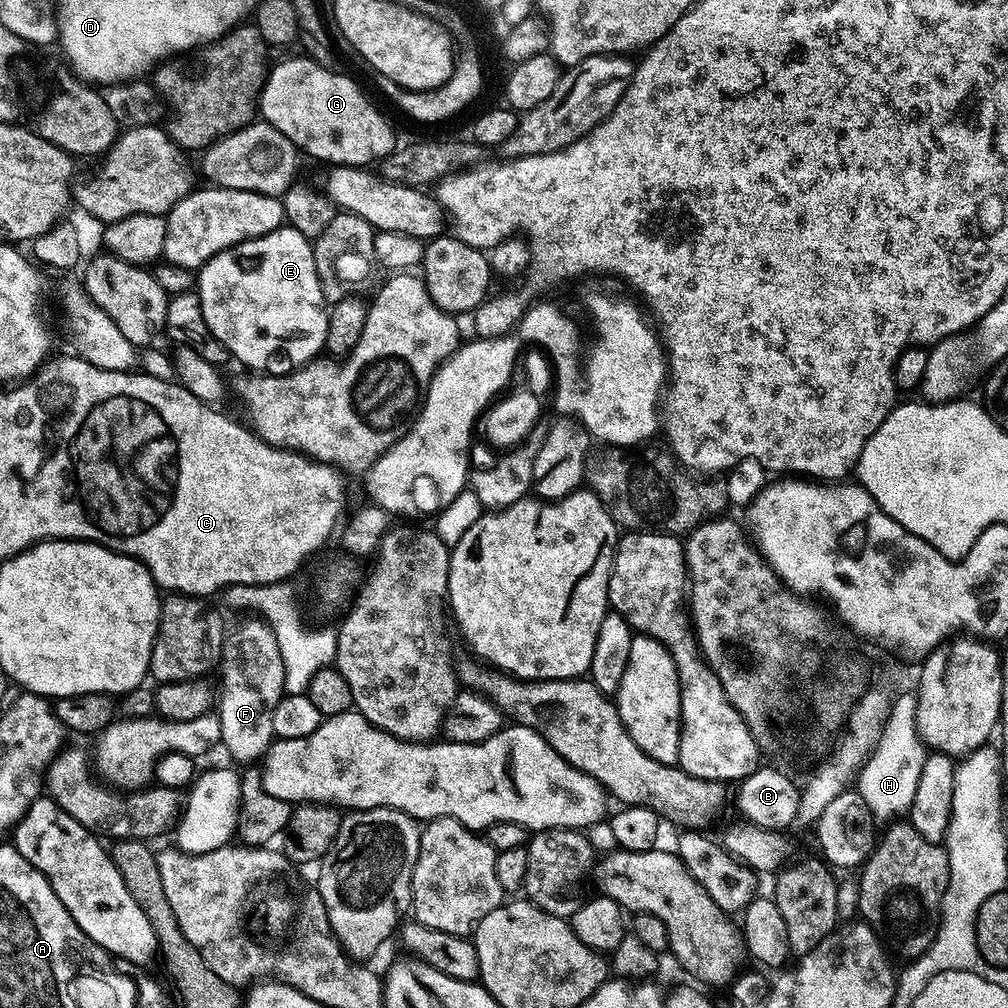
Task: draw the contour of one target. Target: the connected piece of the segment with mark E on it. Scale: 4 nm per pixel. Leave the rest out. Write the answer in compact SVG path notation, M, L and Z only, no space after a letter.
M281 226L274 229L270 234L259 236L253 240L247 240L241 244L234 245L233 248L220 252L214 258L210 258L204 264L204 267L198 272L198 302L202 306L202 318L206 318L206 326L226 346L229 357L233 361L241 360L248 368L252 370L264 370L268 363L277 364L277 369L293 369L301 367L310 360L317 359L325 351L326 330L328 329L328 312L326 311L326 297L324 295L324 286L320 283L320 276L316 273L316 263L312 253L313 241L304 236L298 230Z

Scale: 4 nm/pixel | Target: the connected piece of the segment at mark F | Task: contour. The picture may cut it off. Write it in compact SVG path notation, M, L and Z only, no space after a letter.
M248 618L236 633L229 635L224 641L222 659L218 665L218 672L224 675L224 689L218 692L218 715L220 718L220 744L234 759L235 763L248 764L251 760L259 761L272 747L274 730L274 706L284 695L284 667L282 654L278 650L276 635L272 627L260 618Z

